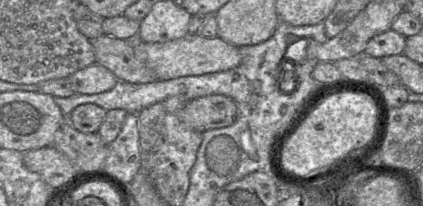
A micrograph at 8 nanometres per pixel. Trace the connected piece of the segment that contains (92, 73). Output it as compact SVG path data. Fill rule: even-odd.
M93 64L71 74L66 81L74 94L91 95L113 89L119 80L106 68Z

